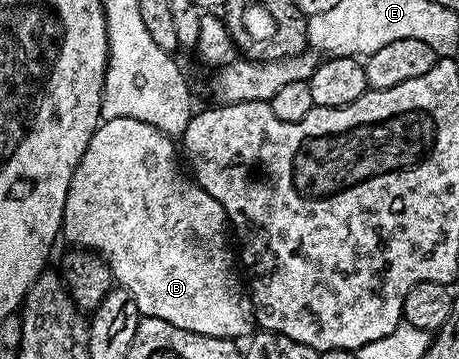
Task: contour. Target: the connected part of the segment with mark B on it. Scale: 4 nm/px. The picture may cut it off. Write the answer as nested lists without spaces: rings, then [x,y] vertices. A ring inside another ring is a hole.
[[[132,117],[99,122],[70,182],[61,234],[70,245],[93,251],[109,263],[115,284],[132,293],[139,316],[168,321],[180,329],[208,337],[238,341],[241,335],[253,336],[256,331],[254,306],[236,266],[235,252],[233,255],[226,244],[228,220],[224,209],[216,197],[194,182],[184,167],[182,172],[181,166],[175,140],[160,129]]]

